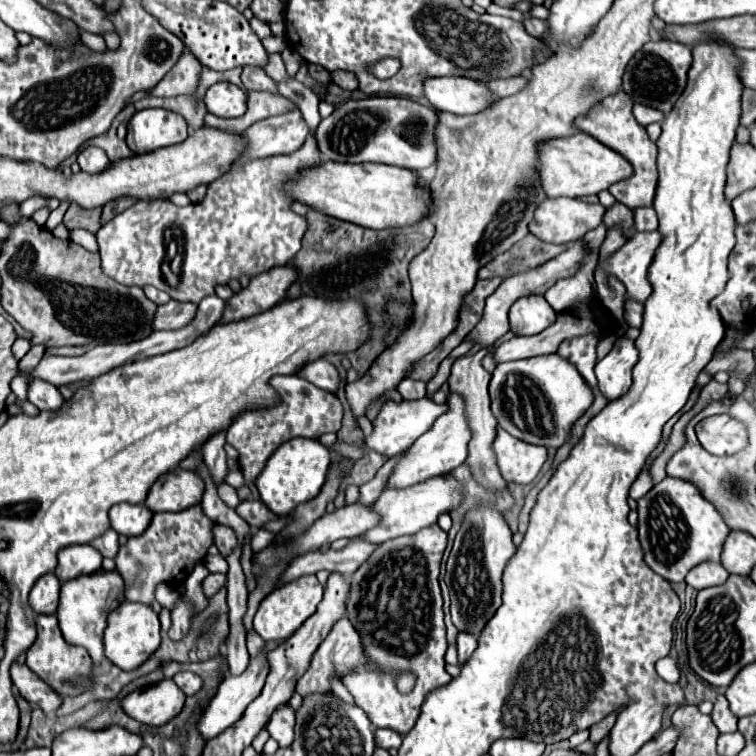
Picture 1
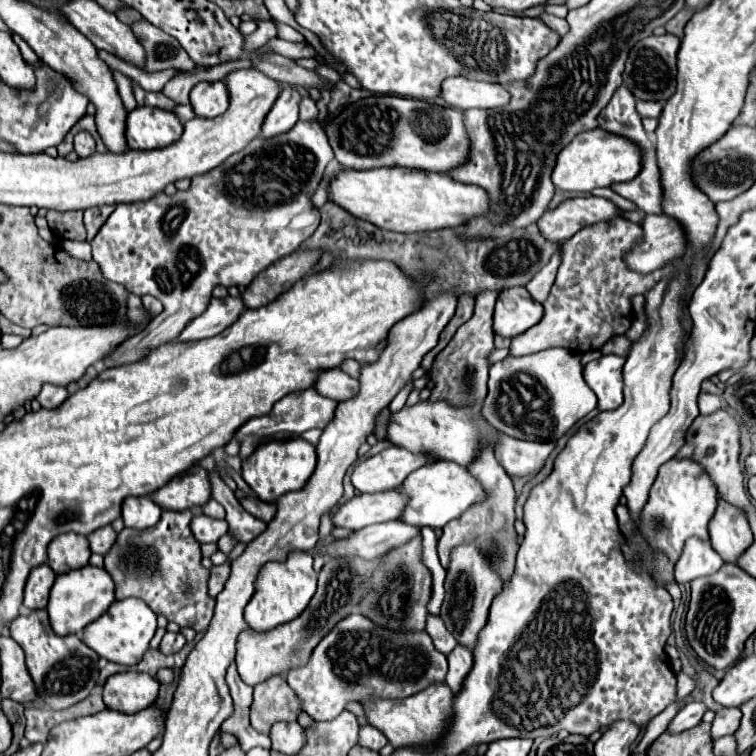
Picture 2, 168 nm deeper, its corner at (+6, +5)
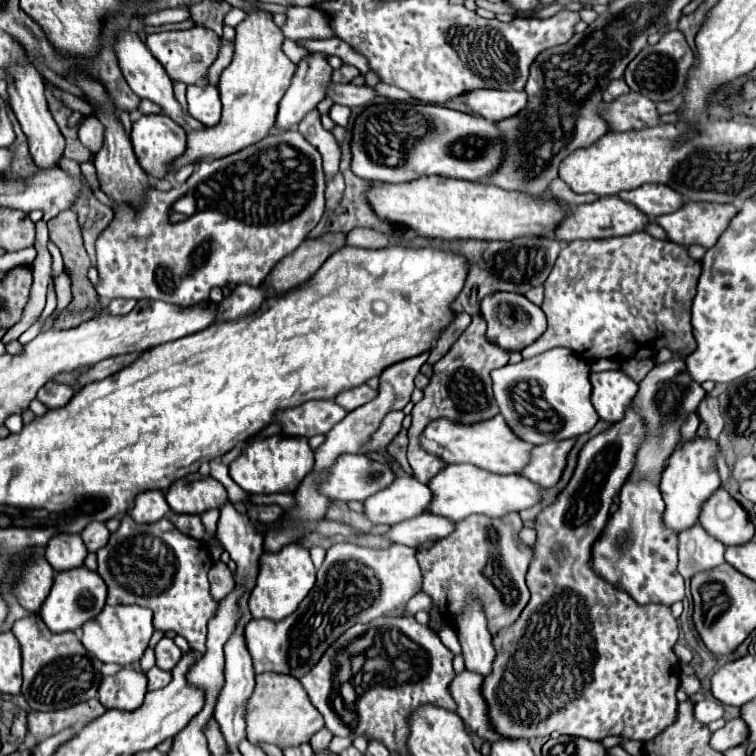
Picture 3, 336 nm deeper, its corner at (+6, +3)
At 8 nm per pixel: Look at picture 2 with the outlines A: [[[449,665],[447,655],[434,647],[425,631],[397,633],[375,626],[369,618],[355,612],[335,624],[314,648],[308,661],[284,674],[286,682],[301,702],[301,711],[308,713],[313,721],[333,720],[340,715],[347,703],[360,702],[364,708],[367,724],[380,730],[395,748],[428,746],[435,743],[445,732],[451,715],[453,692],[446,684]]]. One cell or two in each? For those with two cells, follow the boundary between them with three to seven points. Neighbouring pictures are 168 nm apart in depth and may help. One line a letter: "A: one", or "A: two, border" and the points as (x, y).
A: two, border (444, 681), (429, 683), (421, 690), (403, 697), (371, 694), (364, 697), (361, 702)

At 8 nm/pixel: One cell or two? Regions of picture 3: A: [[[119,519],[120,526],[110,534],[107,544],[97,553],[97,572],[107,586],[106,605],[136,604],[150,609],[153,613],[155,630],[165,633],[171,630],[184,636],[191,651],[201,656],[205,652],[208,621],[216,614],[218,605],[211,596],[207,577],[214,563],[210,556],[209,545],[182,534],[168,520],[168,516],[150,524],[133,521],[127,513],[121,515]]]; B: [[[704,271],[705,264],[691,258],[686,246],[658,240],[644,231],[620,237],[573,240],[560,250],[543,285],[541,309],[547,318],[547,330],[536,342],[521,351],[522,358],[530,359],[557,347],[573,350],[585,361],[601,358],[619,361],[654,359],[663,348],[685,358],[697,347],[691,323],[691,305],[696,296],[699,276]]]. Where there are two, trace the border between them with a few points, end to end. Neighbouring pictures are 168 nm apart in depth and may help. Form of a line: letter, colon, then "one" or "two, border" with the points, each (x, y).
A: one
B: one

